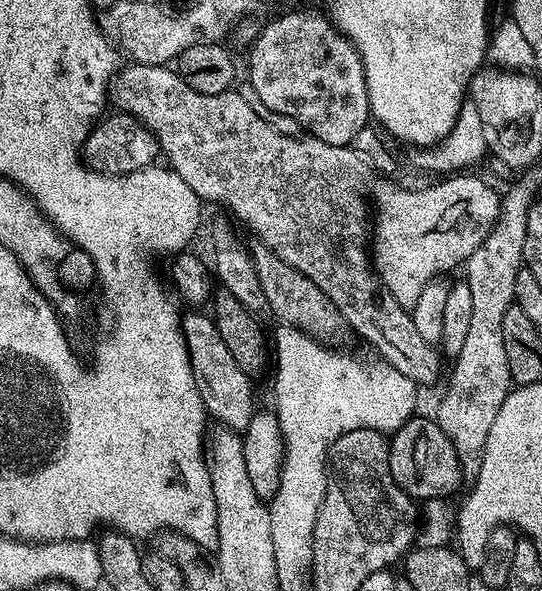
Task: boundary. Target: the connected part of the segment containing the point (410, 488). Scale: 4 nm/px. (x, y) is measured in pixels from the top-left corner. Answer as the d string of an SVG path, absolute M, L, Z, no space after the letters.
M415 416L407 419L398 430L393 431L388 445L390 474L394 478L394 483L415 500L441 498L463 479L452 442L448 440L448 436L444 436L433 417Z

